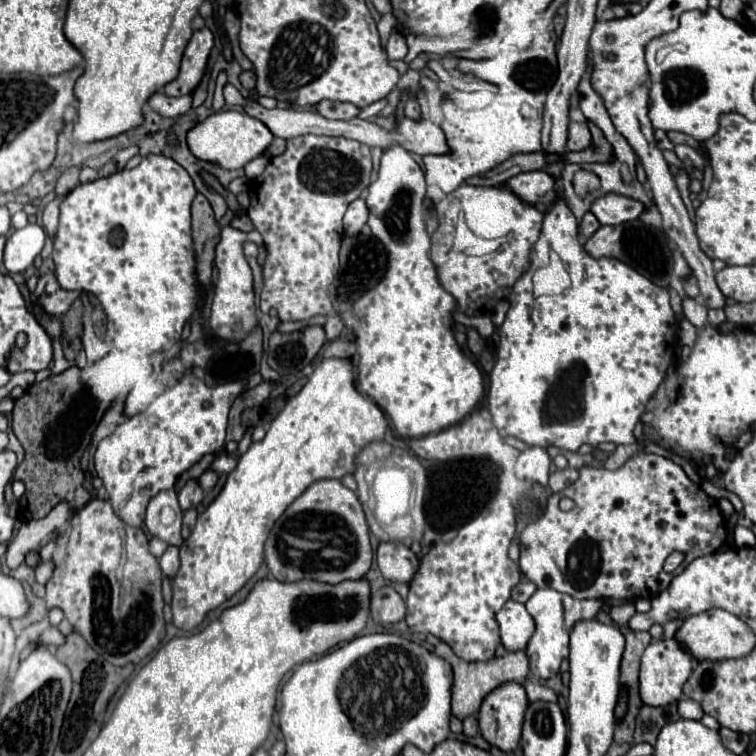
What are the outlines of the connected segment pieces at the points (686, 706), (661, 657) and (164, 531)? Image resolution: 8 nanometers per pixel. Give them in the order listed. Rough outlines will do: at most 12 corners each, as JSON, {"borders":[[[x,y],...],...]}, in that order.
{"borders":[[[685,698],[679,702],[681,718],[701,720],[699,702]],[[673,638],[641,658],[639,694],[647,706],[675,704],[693,670]],[[177,492],[149,502],[145,526],[169,546],[183,544]]]}

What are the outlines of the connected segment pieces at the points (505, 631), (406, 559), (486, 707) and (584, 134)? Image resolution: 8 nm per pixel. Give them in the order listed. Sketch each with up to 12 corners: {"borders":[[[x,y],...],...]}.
{"borders":[[[509,600],[495,616],[507,652],[525,650],[535,622]],[[381,542],[377,564],[385,580],[409,584],[419,558],[405,546]],[[519,684],[495,688],[481,704],[481,736],[503,752],[519,746],[529,706]],[[569,122],[567,150],[585,150],[591,144],[583,122]]]}

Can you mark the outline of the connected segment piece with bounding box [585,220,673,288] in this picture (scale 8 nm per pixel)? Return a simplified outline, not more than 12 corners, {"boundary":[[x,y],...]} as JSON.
{"boundary":[[641,220],[601,226],[585,244],[667,288],[665,234]]}

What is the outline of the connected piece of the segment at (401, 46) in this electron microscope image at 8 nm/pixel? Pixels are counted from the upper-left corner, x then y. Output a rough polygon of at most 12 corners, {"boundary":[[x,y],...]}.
{"boundary":[[397,30],[385,46],[389,60],[407,56],[405,36]]}

